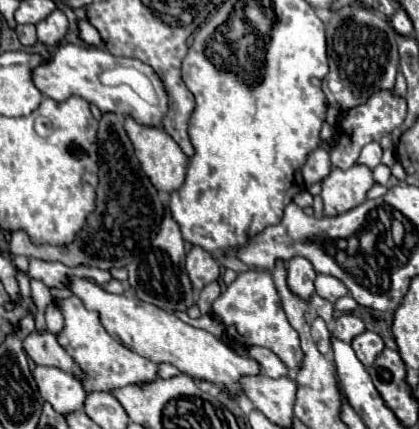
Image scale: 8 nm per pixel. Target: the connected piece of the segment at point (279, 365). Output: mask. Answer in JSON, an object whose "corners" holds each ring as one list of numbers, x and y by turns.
{"corners":[[249,347,249,355,261,365,261,371,273,379,279,379,289,373,289,369,285,369,285,363,265,347]]}

